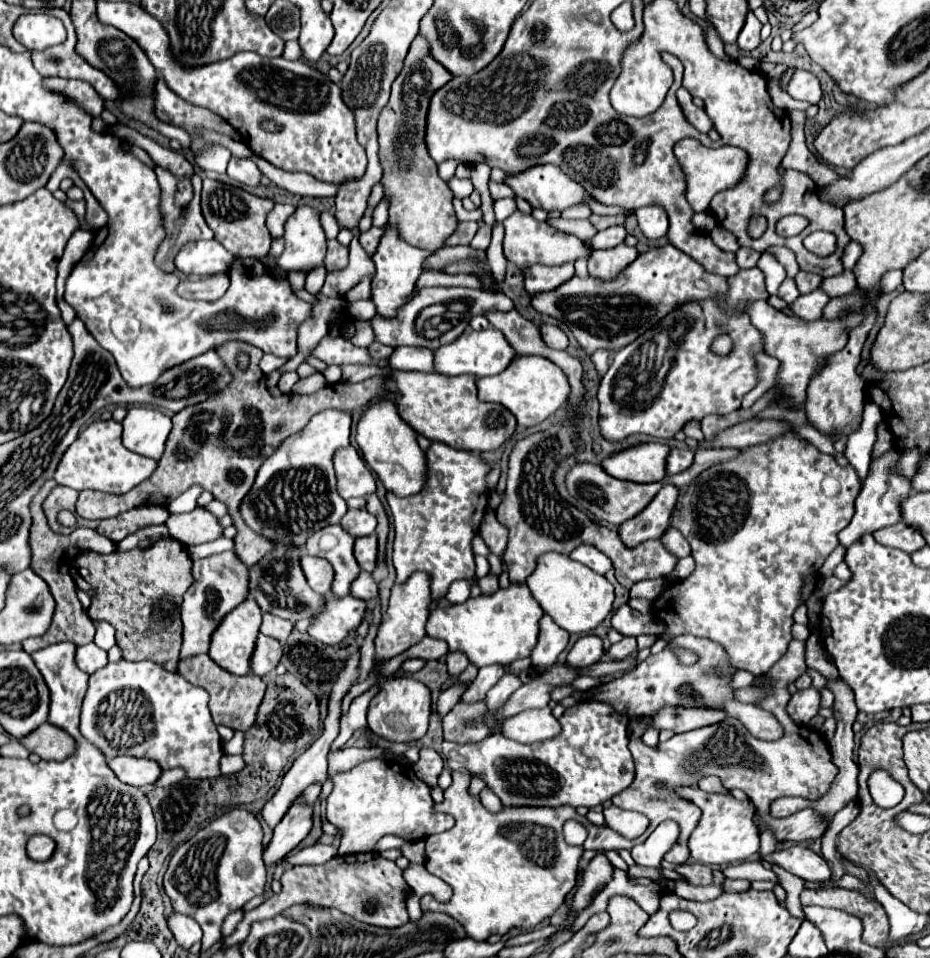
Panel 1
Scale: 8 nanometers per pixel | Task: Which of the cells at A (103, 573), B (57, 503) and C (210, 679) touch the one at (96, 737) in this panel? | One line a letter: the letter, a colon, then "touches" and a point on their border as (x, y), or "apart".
A: touches (149, 660)
B: apart
C: touches (205, 691)

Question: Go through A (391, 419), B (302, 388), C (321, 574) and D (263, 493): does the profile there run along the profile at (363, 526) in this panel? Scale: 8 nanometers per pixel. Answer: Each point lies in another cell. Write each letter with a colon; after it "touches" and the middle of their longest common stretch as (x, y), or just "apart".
A: apart
B: apart
C: apart
D: touches (342, 516)

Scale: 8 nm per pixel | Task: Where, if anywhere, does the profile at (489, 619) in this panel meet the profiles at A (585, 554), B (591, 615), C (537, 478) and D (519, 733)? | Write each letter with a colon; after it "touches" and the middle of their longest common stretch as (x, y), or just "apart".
A: apart
B: touches (534, 597)
C: touches (517, 581)
D: apart

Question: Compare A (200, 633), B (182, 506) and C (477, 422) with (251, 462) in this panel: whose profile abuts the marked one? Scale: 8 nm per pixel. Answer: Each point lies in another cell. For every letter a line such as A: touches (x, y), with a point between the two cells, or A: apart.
A: touches (240, 560)
B: touches (184, 492)
C: touches (363, 380)

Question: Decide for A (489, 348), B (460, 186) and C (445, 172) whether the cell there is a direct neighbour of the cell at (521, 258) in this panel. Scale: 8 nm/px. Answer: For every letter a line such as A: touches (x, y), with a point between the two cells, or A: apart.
A: apart
B: apart
C: apart

